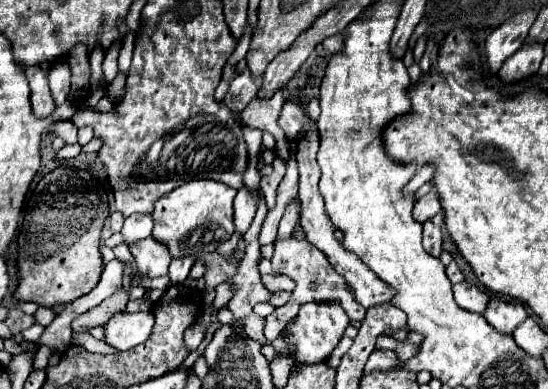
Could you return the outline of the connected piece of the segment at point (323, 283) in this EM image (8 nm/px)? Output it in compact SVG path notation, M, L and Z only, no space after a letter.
M287 238L283 242L275 242L275 254L271 258L271 264L273 264L273 270L277 274L285 274L285 276L289 276L295 282L295 290L291 292L291 298L289 298L289 302L285 306L275 308L275 312L265 318L265 330L263 332L265 332L265 338L269 342L273 338L277 338L279 332L285 330L285 324L293 316L297 316L299 308L303 304L307 304L307 302L337 302L337 304L341 304L341 308L345 310L345 314L349 316L351 322L361 322L363 320L367 310L361 308L361 304L355 302L355 296L349 292L349 286L347 286L345 278L335 268L331 268L327 256L321 250L313 248L307 242L301 242L301 240L295 240L295 238Z

